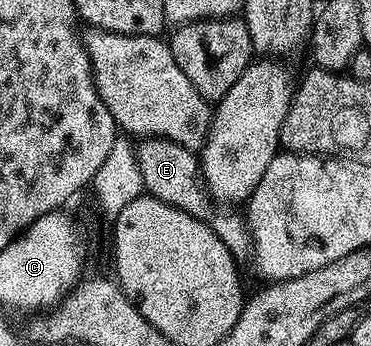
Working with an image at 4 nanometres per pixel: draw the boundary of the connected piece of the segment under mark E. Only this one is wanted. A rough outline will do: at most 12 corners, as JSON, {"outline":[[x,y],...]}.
{"outline":[[162,138],[135,150],[149,196],[196,219],[235,259],[245,216],[211,202],[193,150]]}

